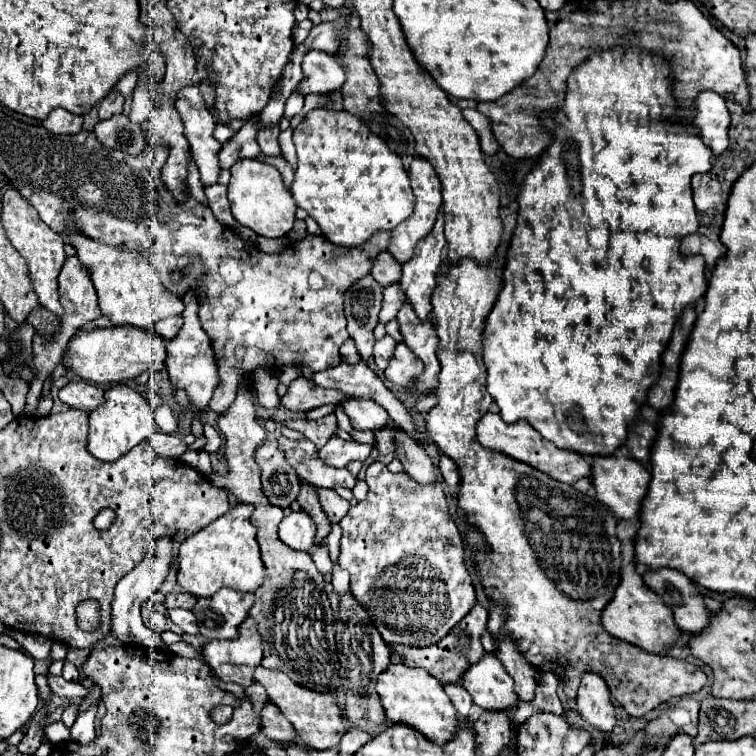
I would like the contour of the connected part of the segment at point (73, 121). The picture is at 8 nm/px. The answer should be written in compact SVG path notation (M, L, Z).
M56 108L48 114L42 126L54 134L78 134L82 130L82 116L70 114L64 108Z

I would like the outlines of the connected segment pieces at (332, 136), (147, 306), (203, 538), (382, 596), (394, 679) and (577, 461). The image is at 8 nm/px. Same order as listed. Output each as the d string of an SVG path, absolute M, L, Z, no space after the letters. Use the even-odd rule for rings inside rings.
M326 108L310 110L300 124L300 132L294 132L294 146L298 164L294 170L290 192L296 198L298 206L304 208L318 222L324 236L332 244L362 246L378 230L394 230L412 214L414 194L402 160L354 114L346 110L332 112Z
M68 230L68 240L76 248L80 262L90 270L94 288L98 292L98 304L104 316L110 318L114 326L136 326L136 328L150 328L156 326L158 320L182 314L184 304L182 300L172 294L170 290L162 288L160 278L156 270L150 266L150 262L144 258L144 254L138 252L126 252L116 250L112 246L106 246L102 242L92 242L78 230Z
M238 504L180 544L176 582L184 592L204 598L216 594L220 588L254 592L262 586L264 562L256 542L256 528L250 522L252 510L250 504Z
M372 464L366 472L368 496L342 518L342 546L338 564L350 572L350 590L366 608L384 642L430 646L440 642L476 604L470 572L464 564L460 532L450 518L442 484L418 484L408 474L392 474L386 466Z
M390 664L390 668L380 674L376 690L380 694L386 718L390 718L392 722L412 726L434 744L446 744L456 736L456 730L460 728L456 708L444 694L444 686L436 678L432 678L426 670L408 668L404 664Z
M488 412L480 422L478 422L478 442L488 448L488 450L496 450L500 454L508 454L508 458L516 458L544 474L548 474L550 478L564 482L564 484L574 484L576 480L590 476L590 464L584 456L572 452L572 450L564 450L564 448L556 448L552 442L544 440L528 422L520 420L514 424L506 424L500 414Z

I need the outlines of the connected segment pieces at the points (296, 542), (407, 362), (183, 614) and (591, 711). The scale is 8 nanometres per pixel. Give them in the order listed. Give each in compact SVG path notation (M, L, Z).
M304 510L290 512L280 522L278 536L292 550L310 552L310 548L316 544L316 540L314 540L314 536L316 536L316 524L312 522L312 518L308 514L304 514Z
M400 342L396 346L394 356L390 358L390 364L384 376L396 386L410 386L414 376L418 376L422 370L424 370L424 364L420 362L420 358L416 358L416 354L412 354L412 350L408 350L404 342Z
M170 610L170 620L174 624L178 624L186 634L198 634L198 624L196 624L196 616L190 610Z
M590 672L582 676L576 704L578 704L578 714L590 726L594 726L596 730L602 730L602 732L612 732L612 728L616 724L614 706L610 702L608 686L600 676L590 674Z

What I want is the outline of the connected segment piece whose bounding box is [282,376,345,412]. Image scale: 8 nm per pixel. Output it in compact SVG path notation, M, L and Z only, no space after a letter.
M300 376L288 386L288 392L282 396L282 406L294 412L308 412L324 404L337 405L344 396L338 390L320 388L312 380Z

